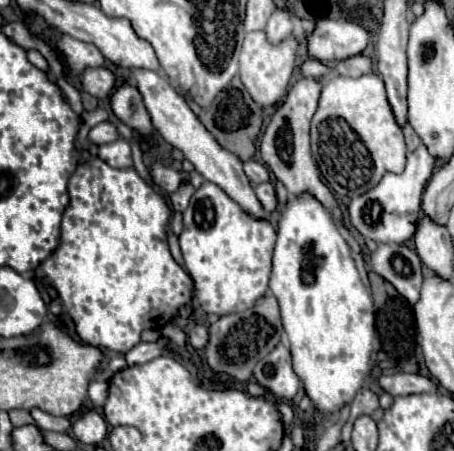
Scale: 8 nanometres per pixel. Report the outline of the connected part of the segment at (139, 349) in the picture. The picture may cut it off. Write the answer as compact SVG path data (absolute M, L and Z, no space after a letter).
M163 337L157 343L139 343L139 345L135 345L135 349L131 349L131 351L125 353L125 361L127 361L127 365L147 363L147 361L159 357L163 353L163 349L165 349L167 343L169 341L163 339Z

